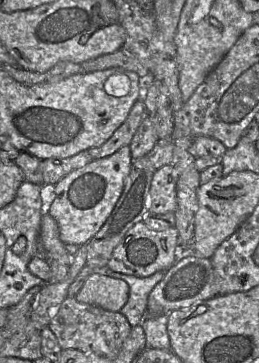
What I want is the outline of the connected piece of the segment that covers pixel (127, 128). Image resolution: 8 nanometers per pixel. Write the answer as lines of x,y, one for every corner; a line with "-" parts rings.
138,100
131,108
128,117
112,136
101,146
87,150
92,159
100,159
114,154
123,146
130,146
143,118
146,108
142,100

